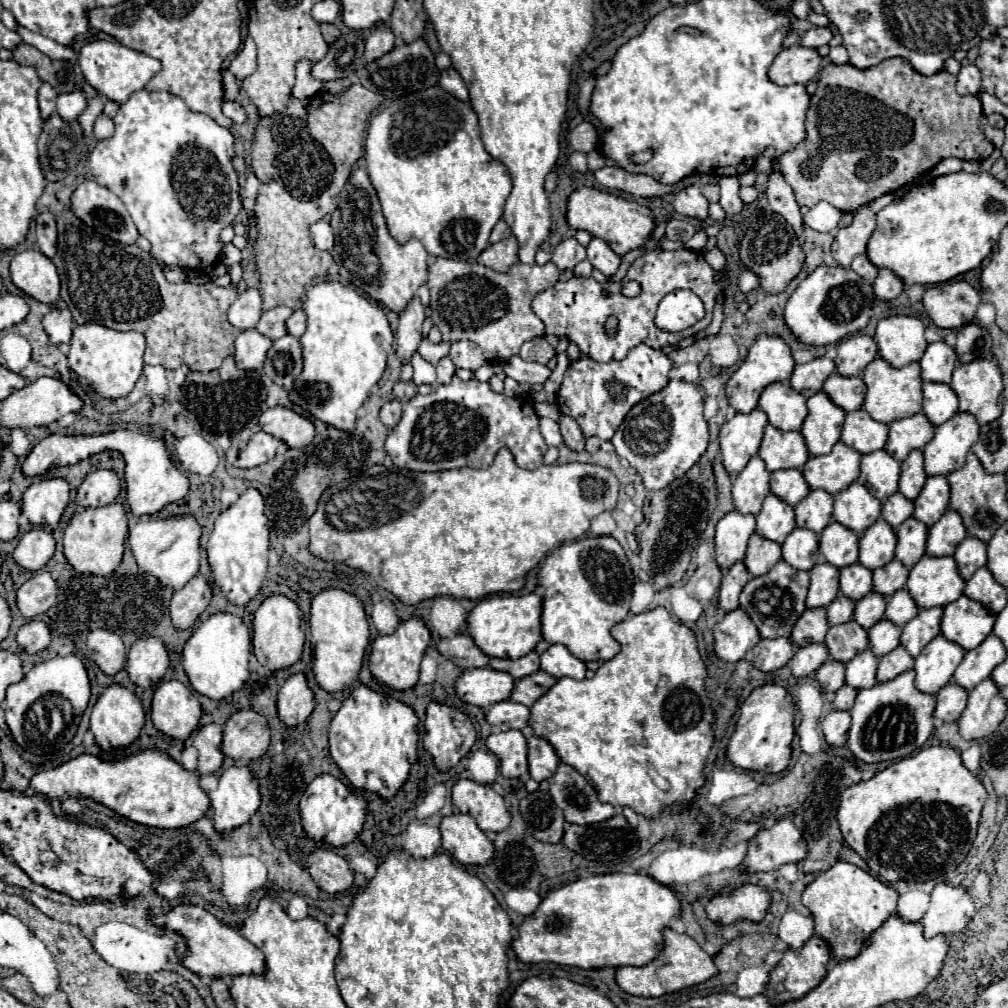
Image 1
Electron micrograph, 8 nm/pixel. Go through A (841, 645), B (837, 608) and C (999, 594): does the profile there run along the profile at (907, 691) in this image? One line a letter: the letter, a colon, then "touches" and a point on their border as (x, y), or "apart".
A: apart
B: apart
C: apart

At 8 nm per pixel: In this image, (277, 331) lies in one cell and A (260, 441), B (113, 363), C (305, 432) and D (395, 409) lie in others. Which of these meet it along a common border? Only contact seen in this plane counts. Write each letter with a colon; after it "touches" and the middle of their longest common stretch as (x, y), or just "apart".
A: apart
B: apart
C: apart
D: apart

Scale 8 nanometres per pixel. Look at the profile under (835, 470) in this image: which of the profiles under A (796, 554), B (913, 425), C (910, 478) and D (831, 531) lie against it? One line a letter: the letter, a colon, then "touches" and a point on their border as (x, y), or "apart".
A: apart
B: apart
C: apart
D: apart

